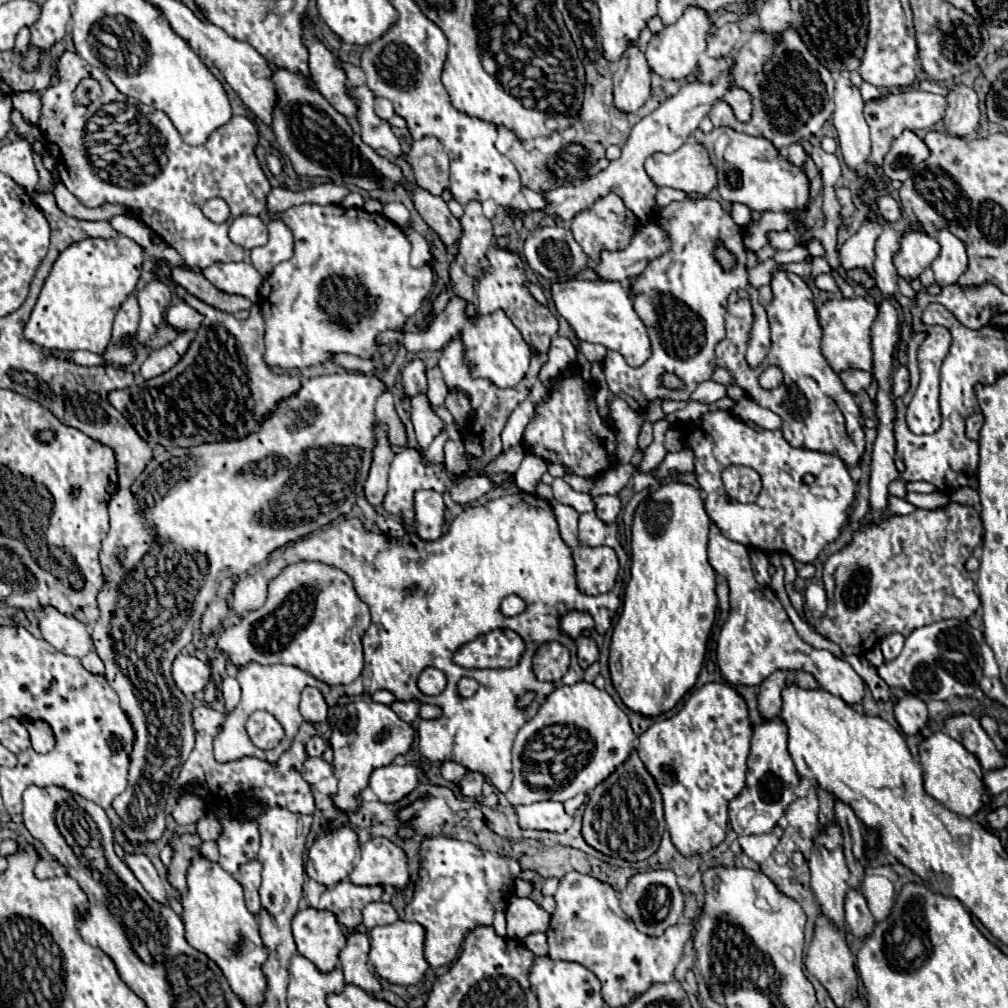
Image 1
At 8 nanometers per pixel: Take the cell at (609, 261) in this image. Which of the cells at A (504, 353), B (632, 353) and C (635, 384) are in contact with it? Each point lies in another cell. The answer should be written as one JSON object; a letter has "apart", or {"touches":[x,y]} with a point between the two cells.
{"A":"apart","B":{"touches":[613,281]},"C":{"touches":[660,254]}}

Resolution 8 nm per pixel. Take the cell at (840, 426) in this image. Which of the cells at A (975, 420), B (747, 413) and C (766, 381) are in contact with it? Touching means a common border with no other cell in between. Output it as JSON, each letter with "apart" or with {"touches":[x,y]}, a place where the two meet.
{"A":"apart","B":{"touches":[766,408]},"C":{"touches":[765,369]}}

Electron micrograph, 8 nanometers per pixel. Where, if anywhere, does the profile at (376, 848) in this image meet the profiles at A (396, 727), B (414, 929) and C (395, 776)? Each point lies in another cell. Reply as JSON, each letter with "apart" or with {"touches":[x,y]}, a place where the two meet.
{"A":"apart","B":"apart","C":"apart"}

